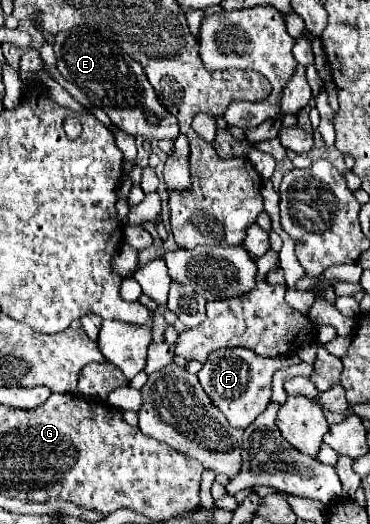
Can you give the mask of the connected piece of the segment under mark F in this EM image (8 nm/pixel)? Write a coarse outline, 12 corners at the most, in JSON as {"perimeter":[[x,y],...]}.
{"perimeter":[[210,352],[200,384],[230,426],[248,428],[270,404],[272,376],[297,354]]}

